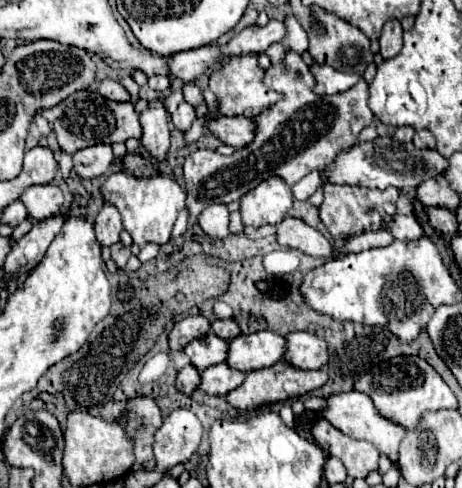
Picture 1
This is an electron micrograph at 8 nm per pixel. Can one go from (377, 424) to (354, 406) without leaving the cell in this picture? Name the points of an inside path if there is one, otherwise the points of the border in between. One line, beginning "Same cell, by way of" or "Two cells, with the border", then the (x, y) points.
Same cell, by way of (365, 415)

